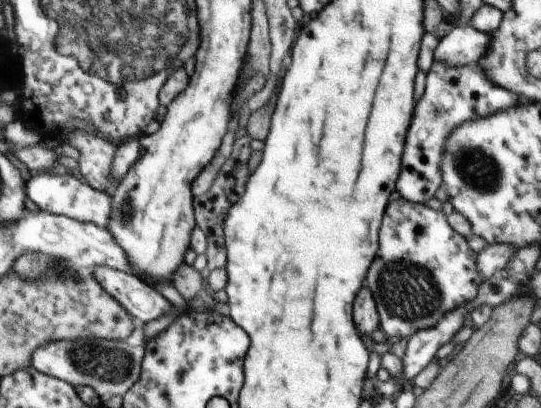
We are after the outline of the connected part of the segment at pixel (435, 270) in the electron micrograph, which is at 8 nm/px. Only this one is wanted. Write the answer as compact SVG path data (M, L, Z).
M397 196L395 198L397 200L389 202L383 214L377 258L369 266L369 272L365 276L365 286L371 290L373 300L377 302L377 310L381 316L380 329L386 337L409 338L419 330L435 326L445 314L453 312L463 302L465 304L473 302L484 280L481 280L481 274L477 270L478 252L473 251L465 237L449 225L442 211Z

